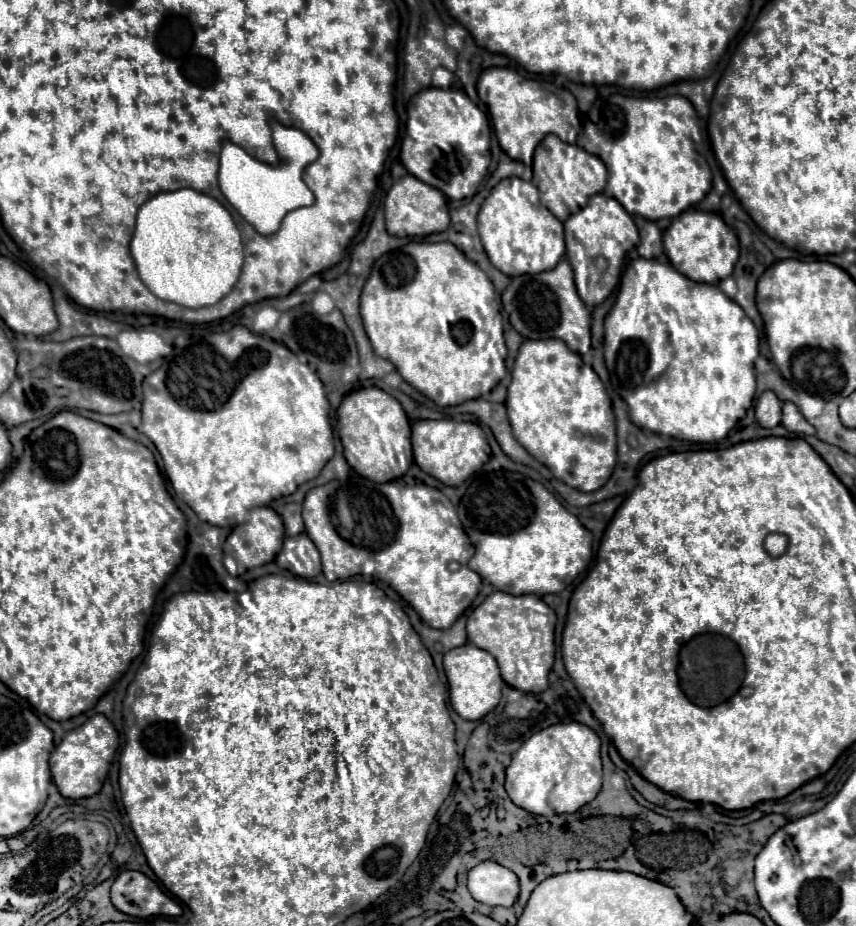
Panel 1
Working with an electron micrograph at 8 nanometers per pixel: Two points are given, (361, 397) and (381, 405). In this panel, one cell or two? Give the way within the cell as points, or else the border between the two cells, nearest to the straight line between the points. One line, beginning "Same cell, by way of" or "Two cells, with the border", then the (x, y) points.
Same cell, by way of (374, 408)

